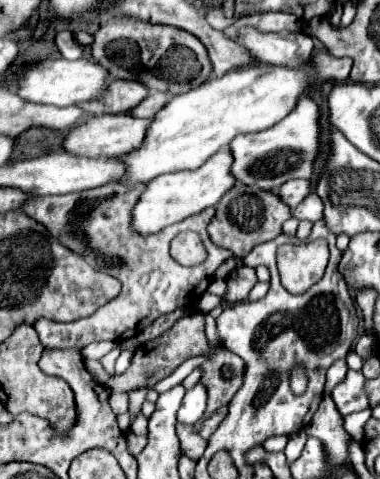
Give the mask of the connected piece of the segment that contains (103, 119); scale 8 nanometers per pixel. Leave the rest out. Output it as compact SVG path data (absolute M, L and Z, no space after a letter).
M87 114L85 122L77 124L67 138L63 140L61 148L65 152L71 152L75 156L83 156L83 158L99 158L99 156L119 156L119 154L127 154L131 150L135 150L137 146L141 146L143 138L145 138L145 130L149 126L151 120L141 120L141 118L133 118L127 114Z

